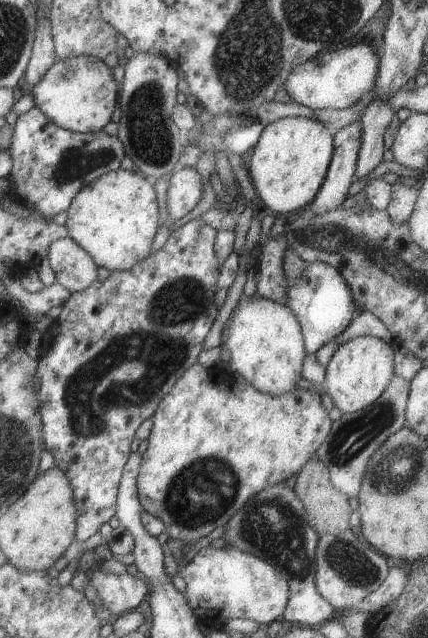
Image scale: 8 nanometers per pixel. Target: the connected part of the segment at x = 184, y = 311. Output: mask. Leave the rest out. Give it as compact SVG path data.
M200 217L187 221L184 225L174 228L170 232L168 241L162 247L151 252L144 261L140 261L124 271L112 271L104 281L94 280L86 289L78 293L71 293L64 302L58 317L52 325L42 334L41 353L37 357L37 370L35 373L37 392L41 417L41 432L43 447L50 452L54 465L66 475L70 482L76 506L75 534L76 541L84 541L98 531L102 523L115 515L115 497L121 478L122 469L130 451L129 445L135 437L136 428L145 420L152 417L158 402L172 389L176 380L191 366L196 363L196 357L206 346L208 330L212 325L219 308L215 304L216 280L219 276L219 263L214 251L216 230L206 224Z

